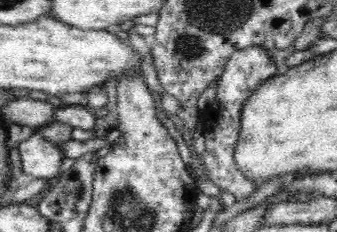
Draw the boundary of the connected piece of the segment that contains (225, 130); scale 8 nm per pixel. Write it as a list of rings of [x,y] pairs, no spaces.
[[[245,48],[237,51],[229,58],[228,64],[223,67],[222,75],[215,81],[217,84],[216,99],[207,104],[200,111],[203,118],[203,135],[205,136],[205,151],[202,162],[208,180],[216,184],[221,190],[231,192],[237,201],[242,201],[253,195],[257,189],[256,184],[249,180],[234,163],[234,150],[240,133],[241,111],[245,99],[264,80],[276,75],[278,68],[268,55],[265,48]]]

